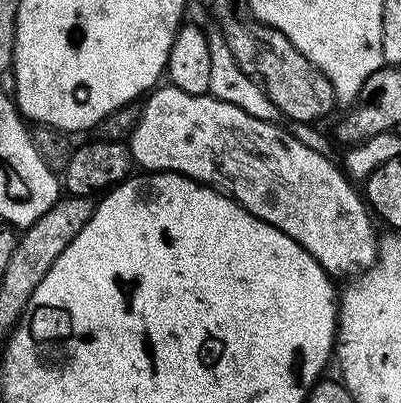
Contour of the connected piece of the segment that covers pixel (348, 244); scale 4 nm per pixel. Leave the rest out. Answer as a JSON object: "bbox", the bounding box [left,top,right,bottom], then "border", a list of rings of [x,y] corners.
{"bbox":[128,83,380,279],"border":[[[169,83],[155,88],[145,101],[146,106],[141,106],[136,127],[128,138],[130,154],[139,170],[183,173],[201,185],[209,185],[233,197],[249,213],[300,243],[331,278],[346,279],[376,264],[380,237],[374,234],[371,210],[363,194],[353,189],[350,177],[320,150],[293,137],[288,130],[281,129],[281,124],[256,119],[235,104],[201,93],[180,91]]]}

